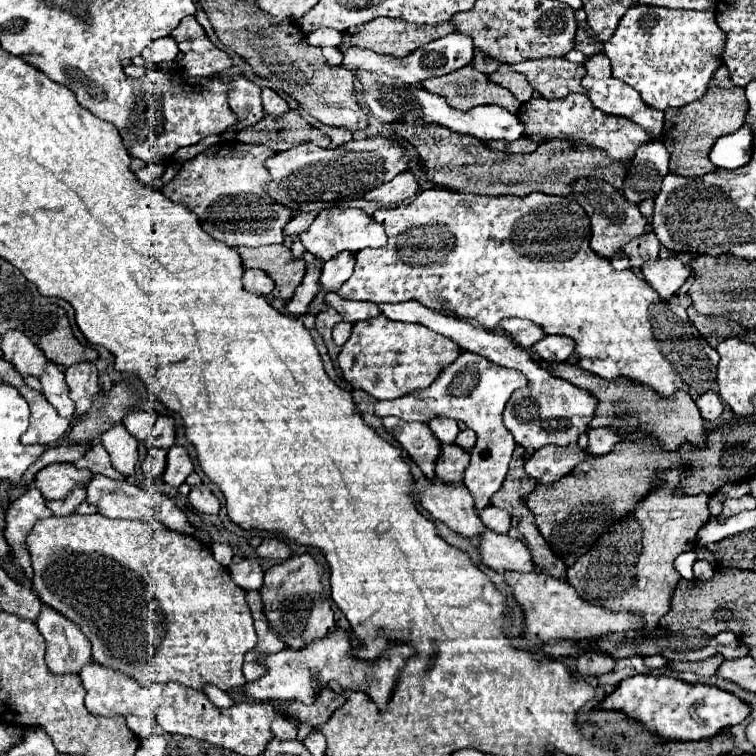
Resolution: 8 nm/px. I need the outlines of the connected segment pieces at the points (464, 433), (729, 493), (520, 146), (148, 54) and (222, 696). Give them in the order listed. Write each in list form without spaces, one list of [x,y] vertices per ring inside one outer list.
[[[465,428],[465,430],[461,430],[461,432],[457,434],[455,444],[457,444],[457,446],[461,446],[461,448],[465,448],[465,450],[471,450],[471,448],[475,446],[475,440],[477,440],[475,432],[471,432],[469,428]]]
[[[727,484],[721,490],[717,490],[715,498],[723,502],[727,498],[739,498],[739,496],[745,496],[745,494],[749,494],[749,486],[747,484]]]
[[[523,136],[523,138],[519,138],[519,140],[515,140],[515,142],[505,142],[505,140],[497,140],[497,142],[489,142],[489,146],[491,148],[495,148],[495,150],[503,150],[503,152],[511,152],[511,154],[515,154],[515,152],[523,152],[523,154],[529,154],[529,152],[533,152],[539,144],[535,142],[535,140],[531,140],[531,138],[527,138],[527,136]]]
[[[171,36],[159,38],[155,42],[151,42],[145,50],[143,50],[143,58],[149,64],[161,64],[161,62],[173,62],[179,54],[179,48],[175,44],[175,40]]]
[[[205,684],[205,694],[209,696],[209,700],[213,702],[213,704],[217,704],[217,706],[221,706],[221,708],[229,708],[229,704],[233,702],[231,698],[229,698],[229,694],[227,692],[223,692],[223,690],[219,690],[219,688],[215,688],[213,684]]]

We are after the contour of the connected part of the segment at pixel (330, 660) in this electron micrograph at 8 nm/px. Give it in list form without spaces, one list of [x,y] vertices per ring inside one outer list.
[[[333,628],[325,638],[313,640],[313,644],[307,644],[305,648],[289,648],[263,656],[263,666],[267,668],[267,674],[263,678],[257,678],[255,682],[245,682],[241,690],[245,696],[251,696],[255,700],[299,700],[303,704],[313,704],[317,690],[321,686],[327,686],[331,680],[337,680],[343,688],[351,690],[365,690],[371,700],[377,704],[379,710],[385,710],[387,702],[393,696],[397,676],[403,670],[405,662],[413,656],[413,646],[407,644],[393,644],[389,646],[375,662],[359,660],[355,658],[355,648],[351,646],[351,636],[343,628]]]

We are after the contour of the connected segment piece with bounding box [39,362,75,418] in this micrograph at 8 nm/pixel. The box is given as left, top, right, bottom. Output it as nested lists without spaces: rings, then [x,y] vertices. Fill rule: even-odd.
[[[47,362],[45,372],[39,376],[39,382],[41,382],[41,388],[43,388],[43,396],[55,406],[55,410],[61,416],[71,418],[73,412],[75,412],[75,404],[69,398],[69,388],[65,384],[63,370],[57,364]]]

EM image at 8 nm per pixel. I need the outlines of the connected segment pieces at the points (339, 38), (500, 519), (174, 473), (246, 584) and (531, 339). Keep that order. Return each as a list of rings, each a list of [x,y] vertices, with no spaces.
[[[317,28],[307,34],[307,40],[313,46],[339,46],[343,42],[343,32],[335,28]]]
[[[487,506],[479,512],[479,518],[483,520],[483,524],[493,530],[493,532],[499,532],[499,534],[507,534],[509,526],[511,526],[511,516],[501,510],[501,508],[495,508],[495,506]]]
[[[173,446],[167,454],[167,468],[163,474],[163,480],[171,486],[181,486],[185,482],[185,478],[195,470],[195,464],[187,452],[187,448],[183,446]]]
[[[245,558],[239,564],[231,564],[229,572],[231,572],[231,578],[243,590],[259,590],[263,584],[263,570],[253,558]]]
[[[509,318],[509,320],[501,320],[495,328],[495,332],[499,334],[511,334],[515,342],[519,342],[523,348],[531,348],[531,344],[537,344],[539,340],[543,340],[547,334],[543,332],[543,328],[539,328],[537,324],[529,322],[529,320],[521,320],[521,318]]]

